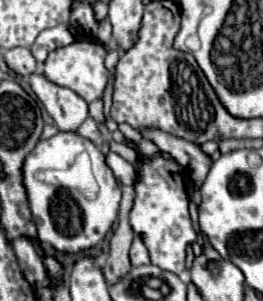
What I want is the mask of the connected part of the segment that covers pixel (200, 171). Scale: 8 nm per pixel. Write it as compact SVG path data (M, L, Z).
M141 130L143 138L155 142L161 152L169 152L189 174L189 178L195 182L195 186L201 186L205 180L211 164L219 158L219 152L205 154L201 146L195 146L193 142L175 138L171 134L163 134L163 130Z

